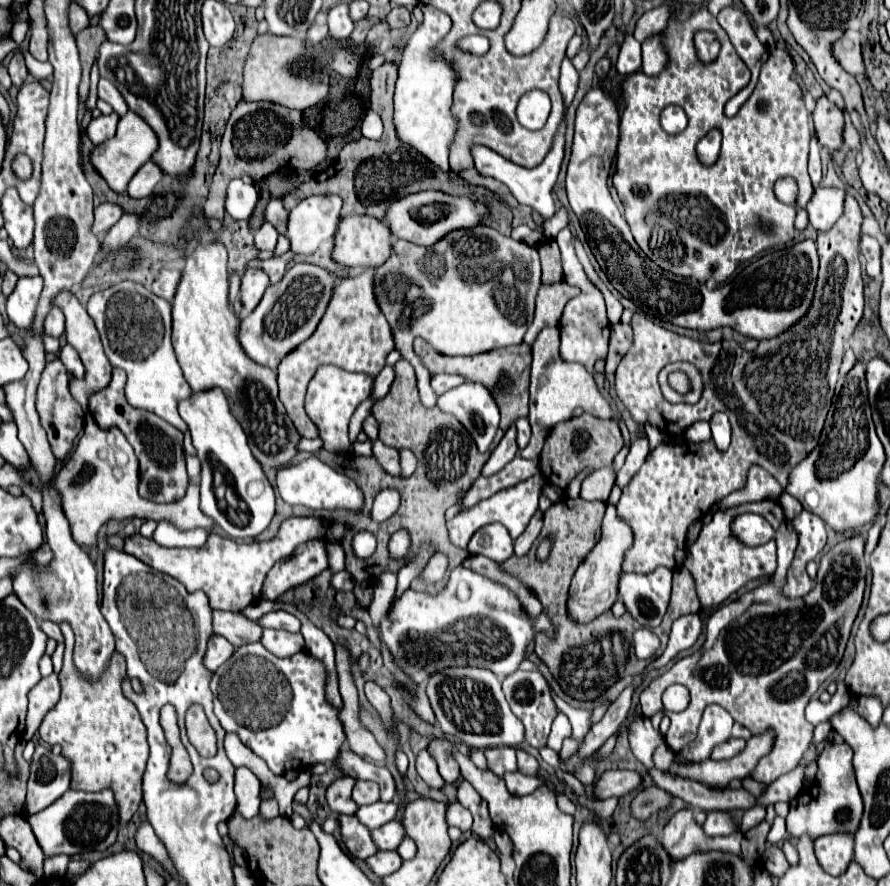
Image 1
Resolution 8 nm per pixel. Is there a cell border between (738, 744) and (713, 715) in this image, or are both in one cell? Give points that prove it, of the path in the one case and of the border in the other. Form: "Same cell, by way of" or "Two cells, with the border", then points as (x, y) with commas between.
Two cells, with the border (711, 759), (712, 750), (718, 744), (726, 742), (726, 740), (729, 740), (731, 737)

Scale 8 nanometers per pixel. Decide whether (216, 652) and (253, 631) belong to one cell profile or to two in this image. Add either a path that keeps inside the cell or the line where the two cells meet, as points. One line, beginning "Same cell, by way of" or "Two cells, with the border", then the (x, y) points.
Two cells, with the border (213, 635), (223, 636), (223, 639), (226, 639), (228, 642), (230, 642), (232, 646), (235, 646), (235, 648)

